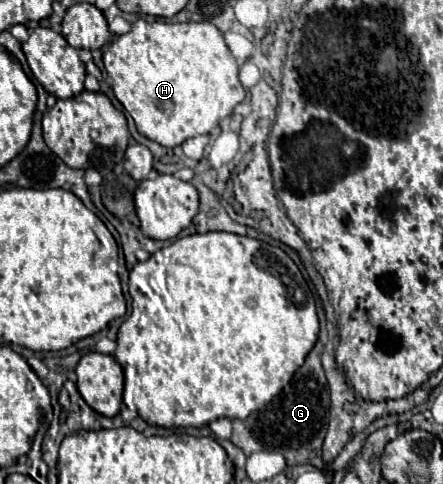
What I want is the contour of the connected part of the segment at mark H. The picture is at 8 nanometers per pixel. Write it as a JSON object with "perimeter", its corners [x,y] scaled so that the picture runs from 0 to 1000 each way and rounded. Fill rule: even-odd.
{"perimeter":[[[312,39],[289,68],[262,76],[235,105],[235,138],[262,205],[298,238],[312,275],[370,304],[402,304],[429,283],[479,275],[555,200],[537,167],[537,130],[510,97],[501,68],[474,43],[370,48]]]}

